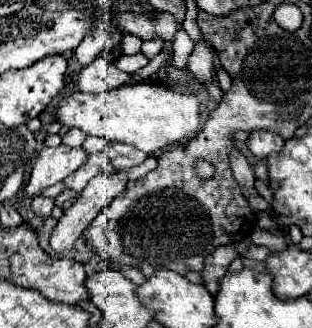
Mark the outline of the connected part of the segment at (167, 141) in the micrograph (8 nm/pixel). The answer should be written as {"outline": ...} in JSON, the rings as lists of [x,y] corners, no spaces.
{"outline":[[[140,82],[136,86],[120,86],[112,92],[86,94],[74,92],[62,98],[56,110],[56,120],[64,126],[80,128],[86,134],[102,136],[108,142],[126,142],[146,154],[154,154],[172,144],[182,144],[198,134],[200,104],[194,94],[180,94],[160,84]]]}

